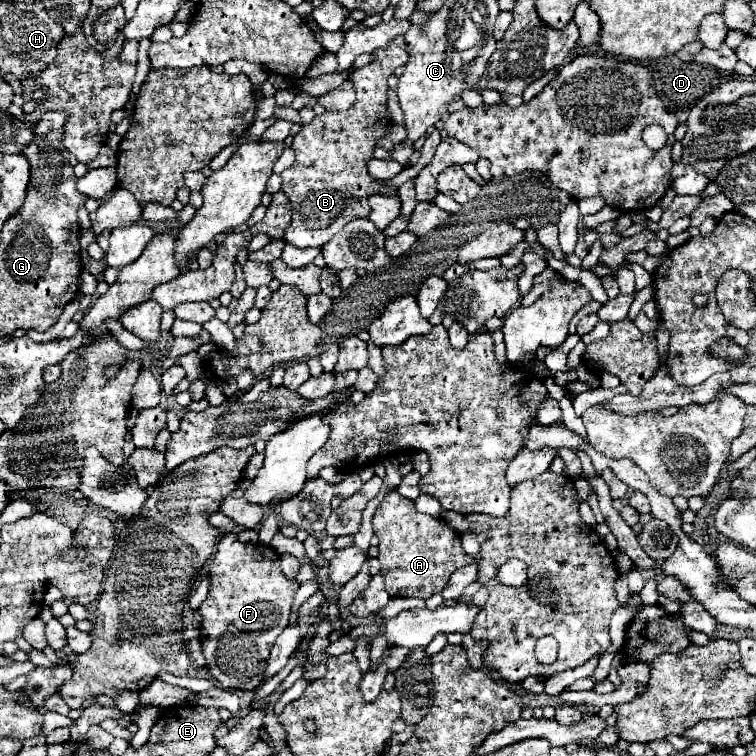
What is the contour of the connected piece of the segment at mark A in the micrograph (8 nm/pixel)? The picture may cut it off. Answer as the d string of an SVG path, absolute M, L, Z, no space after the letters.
M390 492L378 506L374 514L374 534L380 538L380 572L386 578L390 596L428 598L434 592L442 592L448 578L458 568L472 562L472 558L464 554L460 546L460 534L452 530L446 520L416 512L414 502L398 492Z

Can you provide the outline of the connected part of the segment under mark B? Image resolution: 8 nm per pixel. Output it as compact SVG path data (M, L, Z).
M398 36L388 44L384 50L374 52L374 60L364 68L354 68L352 82L356 84L356 102L346 112L324 112L322 116L316 116L310 124L302 126L302 130L294 136L292 150L296 154L296 160L290 168L286 168L282 178L282 192L292 202L292 224L284 232L284 240L296 248L320 248L324 246L348 220L354 218L366 218L368 208L368 196L370 194L388 194L394 196L396 188L386 188L374 182L374 178L366 172L366 162L372 158L372 150L376 146L376 138L386 134L386 124L390 124L386 114L386 92L388 92L388 76L408 62L408 52L404 38Z

